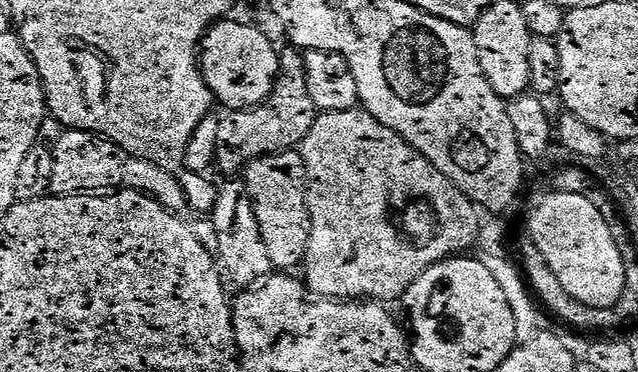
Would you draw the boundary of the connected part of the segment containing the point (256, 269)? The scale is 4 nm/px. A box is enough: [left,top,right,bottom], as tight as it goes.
[211,179,274,286]

